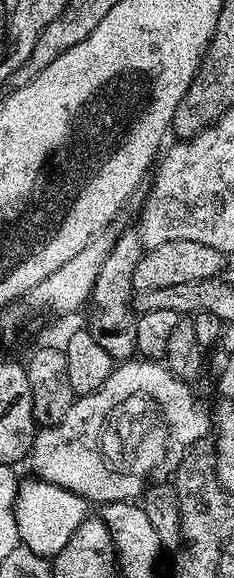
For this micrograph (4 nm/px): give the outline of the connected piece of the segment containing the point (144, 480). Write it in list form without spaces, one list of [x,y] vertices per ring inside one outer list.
[[[126,360],[121,364],[115,365],[114,371],[108,376],[108,380],[104,380],[104,384],[96,392],[91,394],[83,394],[73,404],[70,411],[64,416],[64,420],[60,420],[60,424],[55,426],[41,427],[35,433],[34,445],[30,447],[28,462],[34,465],[33,473],[41,478],[43,482],[51,482],[60,488],[64,488],[68,492],[78,494],[86,499],[87,503],[109,504],[111,502],[128,502],[137,499],[147,487],[148,483],[163,470],[163,475],[173,475],[178,469],[178,465],[185,460],[191,453],[190,446],[194,446],[206,433],[211,433],[212,418],[209,413],[206,414],[200,407],[194,403],[194,394],[189,390],[187,383],[183,379],[177,378],[166,365],[158,360]]]

